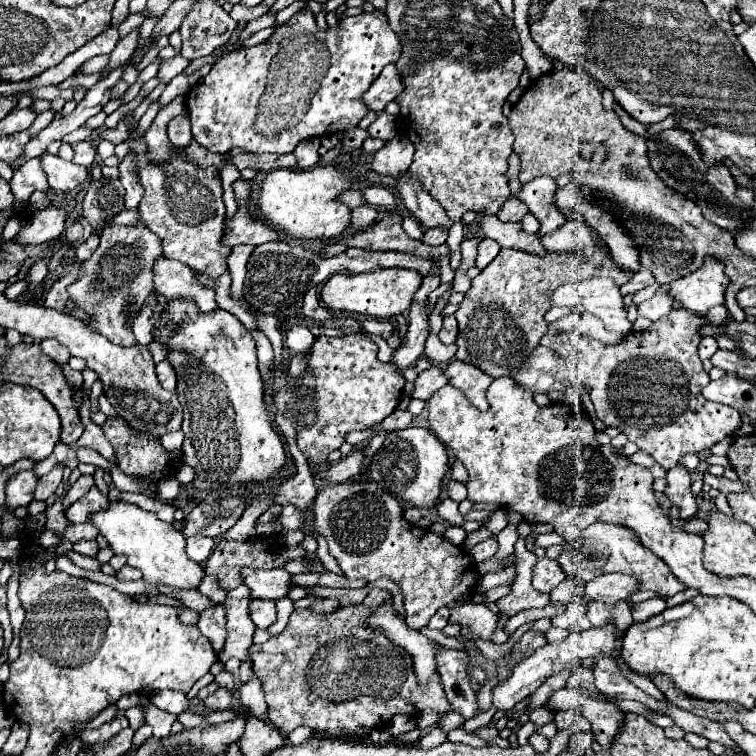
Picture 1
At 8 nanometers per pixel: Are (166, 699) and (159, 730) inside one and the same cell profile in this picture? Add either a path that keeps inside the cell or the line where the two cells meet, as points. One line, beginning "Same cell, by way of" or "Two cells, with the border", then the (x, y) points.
Two cells, with the border (151, 703), (153, 703), (155, 706), (157, 706), (157, 708), (160, 708), (161, 710), (166, 710), (167, 712), (176, 715)

